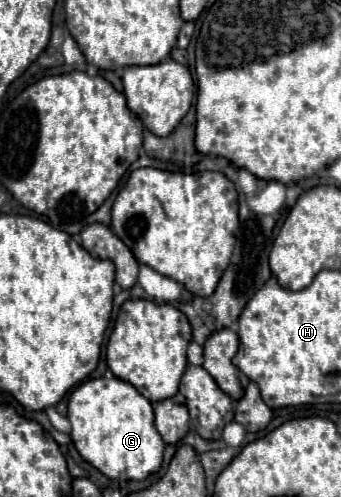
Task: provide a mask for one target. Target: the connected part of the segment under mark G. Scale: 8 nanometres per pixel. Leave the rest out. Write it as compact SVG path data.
M98 377L80 383L68 397L68 421L72 425L70 437L82 455L84 461L92 463L98 471L102 471L110 479L146 479L150 473L158 471L164 455L164 441L160 433L154 429L154 411L152 403L142 397L134 385L122 381L118 377Z

